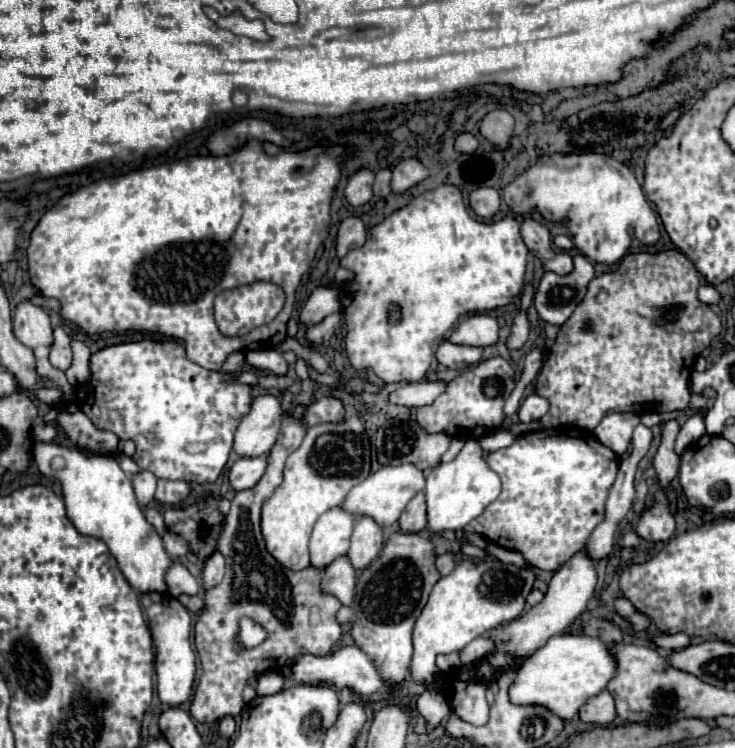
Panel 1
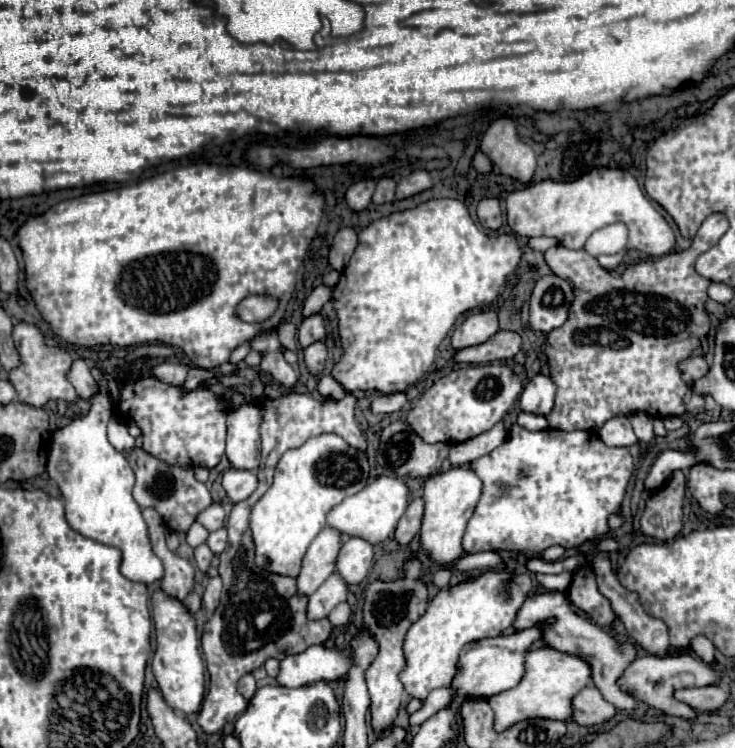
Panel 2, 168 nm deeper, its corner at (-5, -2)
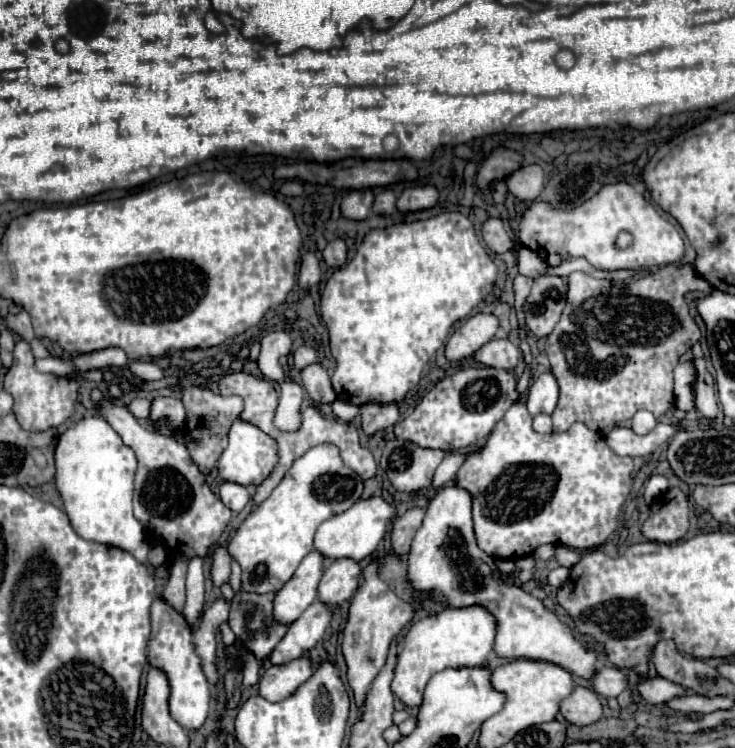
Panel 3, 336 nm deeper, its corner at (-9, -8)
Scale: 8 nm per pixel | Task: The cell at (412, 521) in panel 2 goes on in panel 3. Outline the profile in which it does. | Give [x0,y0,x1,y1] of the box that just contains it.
[391,507,425,555]

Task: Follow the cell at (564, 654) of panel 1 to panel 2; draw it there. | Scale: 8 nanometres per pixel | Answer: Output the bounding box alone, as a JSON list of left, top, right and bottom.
[489,647,591,731]

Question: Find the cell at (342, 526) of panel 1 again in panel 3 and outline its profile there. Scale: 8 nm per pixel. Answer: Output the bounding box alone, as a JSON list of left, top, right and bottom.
[275,551,325,625]

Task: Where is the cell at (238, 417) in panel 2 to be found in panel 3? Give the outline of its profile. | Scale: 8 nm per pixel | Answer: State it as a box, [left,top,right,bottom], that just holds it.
[219,419,275,485]

